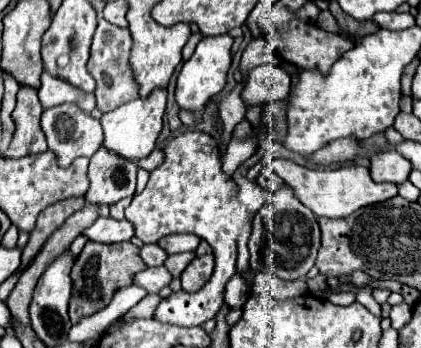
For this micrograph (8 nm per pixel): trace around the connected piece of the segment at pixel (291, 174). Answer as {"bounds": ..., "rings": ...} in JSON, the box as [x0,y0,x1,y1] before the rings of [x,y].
{"bounds":[269,158,397,218],"rings":[[[273,158],[269,166],[285,184],[295,188],[299,200],[307,208],[311,208],[317,216],[325,216],[325,218],[345,218],[353,214],[357,208],[385,202],[397,196],[397,184],[373,182],[369,168],[365,166],[341,166],[333,170],[331,168],[307,168],[307,166],[299,166],[283,158]]]}

